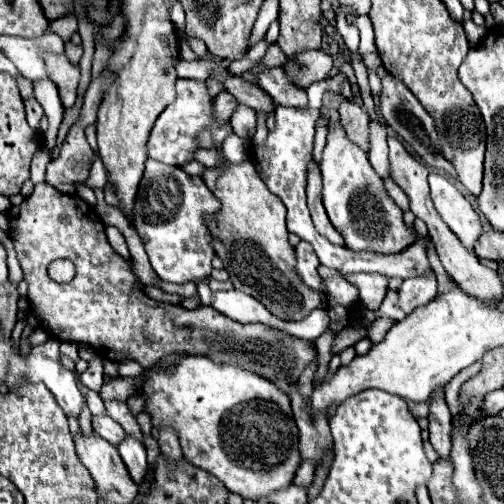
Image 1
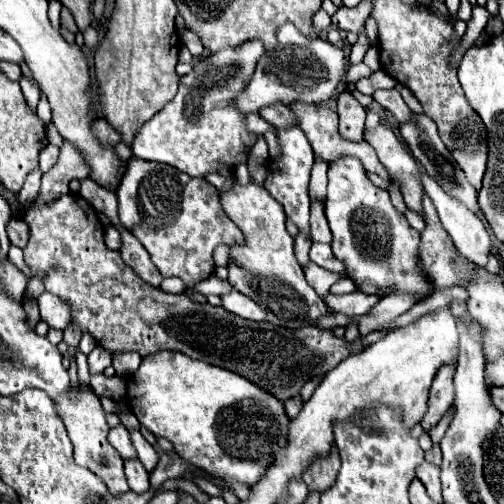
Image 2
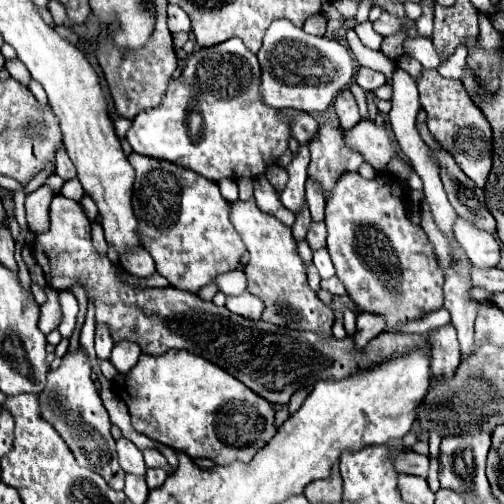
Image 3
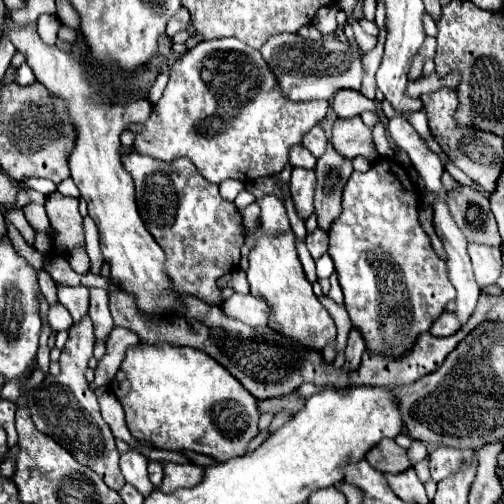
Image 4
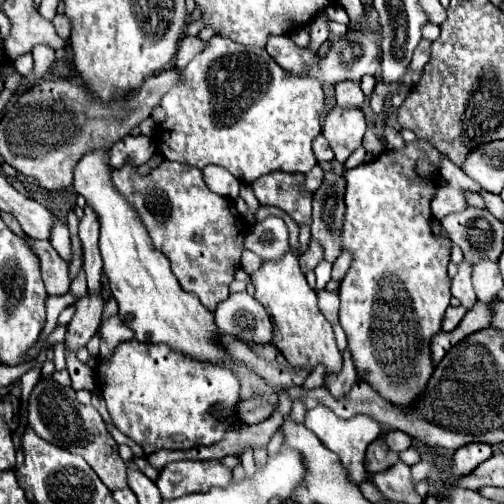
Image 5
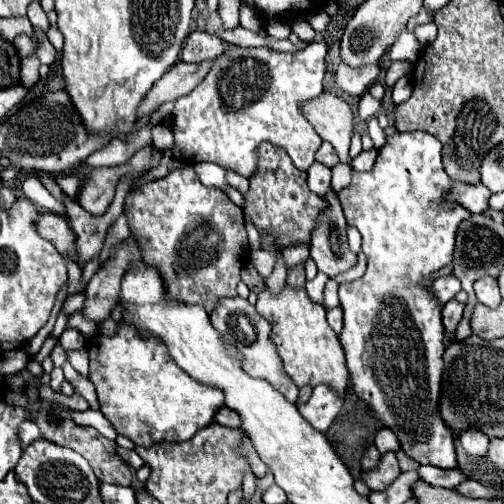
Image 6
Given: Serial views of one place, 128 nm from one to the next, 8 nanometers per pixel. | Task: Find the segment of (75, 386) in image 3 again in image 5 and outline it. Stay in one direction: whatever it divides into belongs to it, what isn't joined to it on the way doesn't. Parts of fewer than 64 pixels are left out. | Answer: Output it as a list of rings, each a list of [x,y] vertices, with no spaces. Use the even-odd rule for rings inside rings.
[[[88,294],[76,302],[76,314],[68,324],[66,340],[64,340],[70,352],[76,352],[78,348],[86,346],[90,338],[96,334],[100,326],[102,306],[104,306],[104,300],[100,294]],[[42,378],[34,386],[28,400],[28,424],[40,438],[48,440],[50,444],[82,456],[112,492],[128,486],[126,462],[118,454],[118,444],[108,434],[98,410],[92,404],[86,406],[76,400],[76,390],[72,386],[60,386],[54,380]]]

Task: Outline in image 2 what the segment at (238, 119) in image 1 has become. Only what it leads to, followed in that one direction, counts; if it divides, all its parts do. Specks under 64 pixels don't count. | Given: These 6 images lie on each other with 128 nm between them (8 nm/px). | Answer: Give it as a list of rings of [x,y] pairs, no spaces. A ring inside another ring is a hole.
[[[256,112],[246,114],[246,116],[244,116],[244,124],[246,124],[246,128],[248,128],[252,134],[264,134],[266,130],[272,128],[272,126],[270,126],[266,120],[262,120]]]

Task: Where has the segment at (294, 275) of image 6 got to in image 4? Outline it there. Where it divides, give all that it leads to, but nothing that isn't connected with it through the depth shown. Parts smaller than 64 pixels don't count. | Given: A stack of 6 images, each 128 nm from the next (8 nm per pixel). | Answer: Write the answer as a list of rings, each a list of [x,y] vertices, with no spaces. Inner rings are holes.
[[[316,228],[314,232],[308,234],[306,246],[308,246],[308,250],[310,250],[310,254],[312,254],[314,260],[320,258],[328,250],[328,234],[322,228]]]

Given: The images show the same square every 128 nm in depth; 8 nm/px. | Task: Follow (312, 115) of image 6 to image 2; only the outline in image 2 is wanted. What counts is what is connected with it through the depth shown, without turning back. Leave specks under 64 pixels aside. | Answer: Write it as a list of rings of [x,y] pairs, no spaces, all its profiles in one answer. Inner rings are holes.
[[[380,124],[374,130],[366,130],[364,140],[376,150],[380,162],[390,174],[390,180],[400,186],[406,206],[412,212],[424,216],[424,208],[422,208],[424,186],[420,182],[420,170],[412,154],[398,140],[398,136],[388,126]]]

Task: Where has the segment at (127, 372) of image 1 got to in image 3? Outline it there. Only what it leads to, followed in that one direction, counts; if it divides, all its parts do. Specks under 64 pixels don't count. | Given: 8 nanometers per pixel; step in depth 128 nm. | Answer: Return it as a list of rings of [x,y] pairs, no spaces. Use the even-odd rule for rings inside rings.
[[[120,342],[112,348],[112,356],[110,356],[110,362],[114,364],[114,368],[118,372],[128,372],[130,368],[134,368],[138,364],[138,358],[140,358],[140,346],[138,344],[130,344],[130,342]]]

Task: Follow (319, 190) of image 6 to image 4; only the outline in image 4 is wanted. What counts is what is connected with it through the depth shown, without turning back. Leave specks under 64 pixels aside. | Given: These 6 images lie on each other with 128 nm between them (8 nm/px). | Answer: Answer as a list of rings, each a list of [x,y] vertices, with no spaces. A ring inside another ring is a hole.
[[[306,168],[292,170],[290,194],[292,194],[292,200],[294,200],[300,220],[308,220],[308,216],[314,212],[314,204],[312,204],[314,184],[316,184],[316,176],[312,170],[306,170]]]

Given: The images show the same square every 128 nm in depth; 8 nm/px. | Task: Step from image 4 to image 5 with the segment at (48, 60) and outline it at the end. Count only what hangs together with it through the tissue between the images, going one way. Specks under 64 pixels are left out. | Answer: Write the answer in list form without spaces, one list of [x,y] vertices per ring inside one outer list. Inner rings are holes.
[[[104,146],[80,158],[74,168],[74,190],[86,198],[86,204],[98,216],[104,274],[108,276],[112,296],[118,300],[118,314],[122,322],[134,330],[134,338],[140,342],[162,342],[176,352],[184,352],[188,356],[194,356],[196,360],[208,360],[216,366],[232,370],[232,374],[242,384],[242,400],[248,400],[252,396],[264,396],[274,402],[276,394],[272,388],[268,388],[244,366],[234,364],[216,346],[218,328],[214,324],[214,314],[206,310],[194,294],[188,294],[180,288],[176,276],[170,270],[168,258],[154,248],[148,230],[144,230],[144,224],[140,222],[130,200],[112,184],[108,152],[110,146]]]

